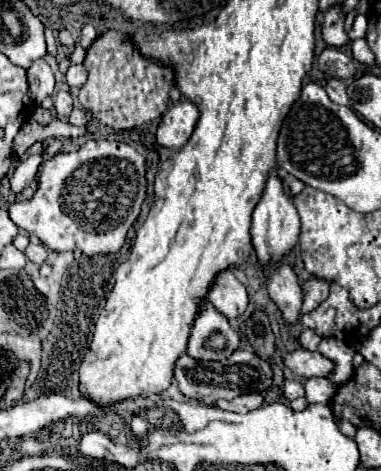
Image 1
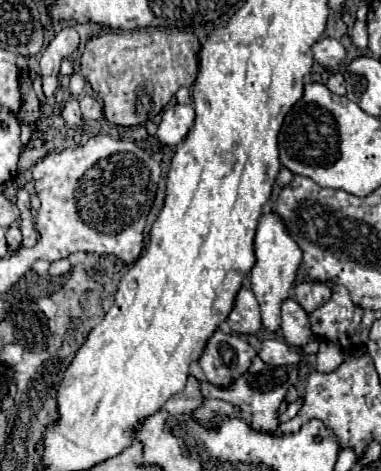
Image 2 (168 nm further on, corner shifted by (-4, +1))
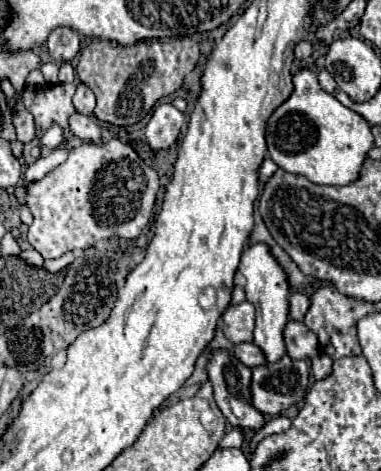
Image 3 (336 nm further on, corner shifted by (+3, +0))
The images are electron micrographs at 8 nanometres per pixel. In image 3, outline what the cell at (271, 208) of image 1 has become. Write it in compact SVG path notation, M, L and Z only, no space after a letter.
M265 242L251 244L243 250L239 272L245 276L245 294L247 300L257 310L257 322L255 322L255 344L265 352L267 362L279 360L285 354L285 342L283 342L283 328L289 320L289 282L287 274L277 262L277 258L271 254L271 248Z

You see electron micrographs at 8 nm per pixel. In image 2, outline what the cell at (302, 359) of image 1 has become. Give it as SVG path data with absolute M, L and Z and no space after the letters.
M264 339L258 355L268 365L294 365L300 361L300 355L292 347L276 339Z

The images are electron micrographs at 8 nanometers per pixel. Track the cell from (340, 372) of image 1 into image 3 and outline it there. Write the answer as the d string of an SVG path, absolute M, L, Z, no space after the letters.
M323 352L317 354L317 356L313 356L311 358L311 372L313 372L315 380L323 380L325 376L329 376L331 364L333 364L333 360L327 354L323 354Z

